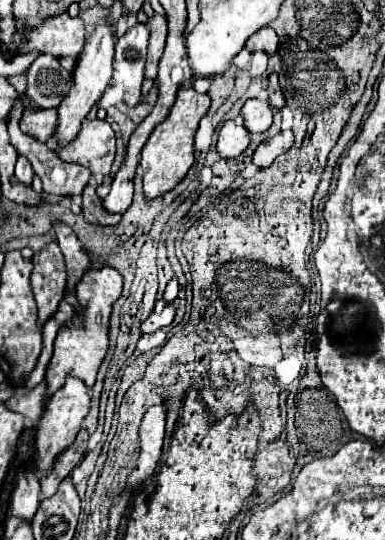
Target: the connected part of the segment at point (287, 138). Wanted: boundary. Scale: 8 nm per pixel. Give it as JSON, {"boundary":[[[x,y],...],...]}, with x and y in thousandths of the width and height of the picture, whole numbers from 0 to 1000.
{"boundary":[[[751,239],[751,243],[730,243],[714,254],[683,261],[668,272],[668,280],[657,283],[657,302],[668,309],[699,309],[714,298],[714,291],[725,291],[730,283],[745,283],[751,280],[751,272],[761,269],[761,257],[766,257],[766,250]]]}

